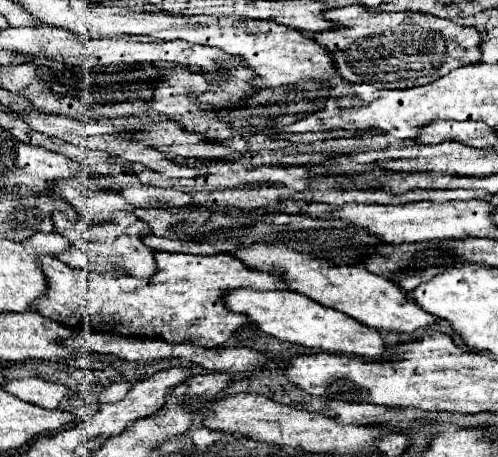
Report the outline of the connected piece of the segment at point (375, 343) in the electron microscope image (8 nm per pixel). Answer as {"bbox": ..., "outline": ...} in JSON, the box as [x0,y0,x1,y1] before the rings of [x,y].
{"bbox":[223,289,383,359],"outline":[[[235,289],[223,297],[223,303],[233,313],[243,313],[247,319],[263,333],[273,335],[281,341],[305,345],[311,349],[319,349],[325,353],[339,353],[339,355],[359,355],[367,359],[377,359],[383,351],[383,337],[379,331],[361,325],[353,317],[323,307],[317,301],[295,293],[295,291],[255,291],[255,289]]]}

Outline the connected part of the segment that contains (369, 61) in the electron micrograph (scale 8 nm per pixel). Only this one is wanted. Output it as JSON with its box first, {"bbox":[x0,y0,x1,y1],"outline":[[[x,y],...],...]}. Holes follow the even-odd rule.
{"bbox":[311,5,481,89],"outline":[[[345,5],[327,9],[325,19],[333,21],[335,27],[311,35],[311,39],[331,53],[337,75],[349,83],[369,83],[377,89],[391,89],[391,75],[401,75],[401,89],[407,89],[435,81],[455,67],[473,65],[481,57],[481,35],[473,27],[461,27],[449,19],[427,13],[401,11],[401,17],[389,21],[389,17],[369,13],[369,9],[361,5]],[[381,21],[389,21],[389,25],[381,25]],[[409,37],[413,37],[413,41],[409,41]]]}

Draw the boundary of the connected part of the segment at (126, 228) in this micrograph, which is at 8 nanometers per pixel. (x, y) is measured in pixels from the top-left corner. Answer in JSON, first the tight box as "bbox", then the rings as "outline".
{"bbox":[53,211,155,277],"outline":[[[55,211],[53,225],[55,225],[55,231],[61,233],[69,241],[69,249],[55,257],[71,267],[81,267],[81,269],[91,269],[91,271],[109,271],[121,265],[127,273],[133,273],[133,277],[147,277],[155,269],[153,251],[143,243],[143,237],[149,235],[151,229],[147,223],[139,221],[135,215],[121,215],[117,217],[115,223],[87,225],[83,229],[81,225],[67,221],[63,213]]]}

